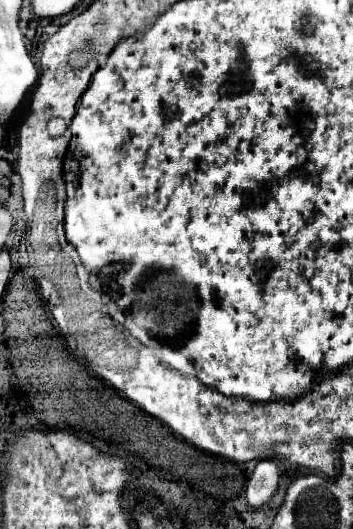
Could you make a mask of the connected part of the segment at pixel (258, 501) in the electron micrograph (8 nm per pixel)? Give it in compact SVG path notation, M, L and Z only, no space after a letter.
M259 461L246 486L246 499L250 507L262 507L279 487L279 469L273 461Z

